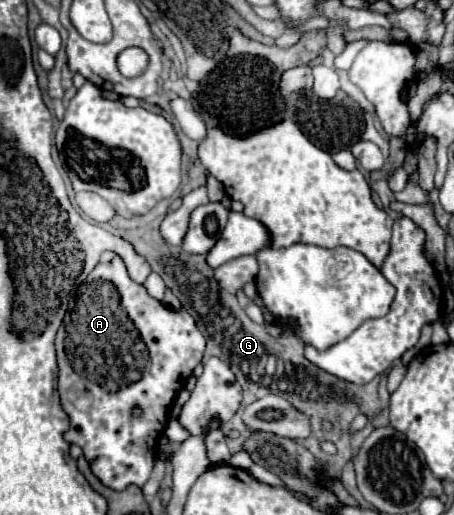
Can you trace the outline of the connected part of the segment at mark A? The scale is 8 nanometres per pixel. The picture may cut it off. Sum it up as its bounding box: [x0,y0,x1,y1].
[56,257,206,491]

